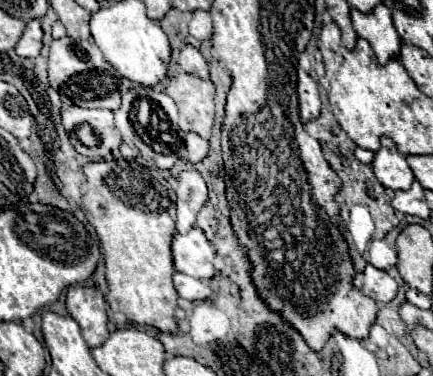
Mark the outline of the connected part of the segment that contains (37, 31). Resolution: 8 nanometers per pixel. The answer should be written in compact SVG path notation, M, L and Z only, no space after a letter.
M38 20L28 22L28 26L26 26L26 30L24 30L22 38L20 38L20 42L16 44L16 54L22 56L22 58L34 58L34 56L38 56L40 50L42 50L42 36L44 36L44 32L40 28L40 22Z

